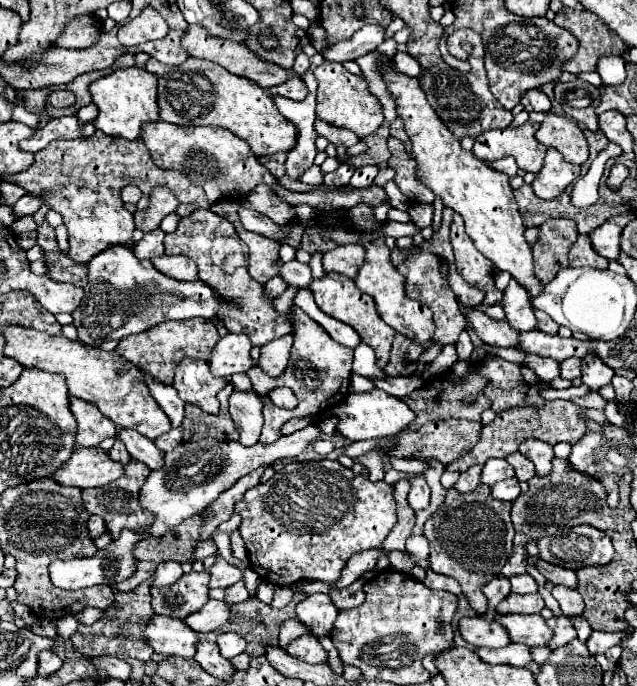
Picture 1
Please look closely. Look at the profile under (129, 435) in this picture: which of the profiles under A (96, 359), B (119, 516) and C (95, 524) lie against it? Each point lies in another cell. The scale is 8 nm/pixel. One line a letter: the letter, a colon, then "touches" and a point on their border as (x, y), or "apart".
A: touches (136, 431)
B: touches (142, 462)
C: apart

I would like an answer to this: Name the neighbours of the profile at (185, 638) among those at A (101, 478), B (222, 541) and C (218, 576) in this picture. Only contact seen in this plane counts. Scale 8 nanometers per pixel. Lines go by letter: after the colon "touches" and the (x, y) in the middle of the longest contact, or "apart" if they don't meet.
A: apart
B: apart
C: apart

